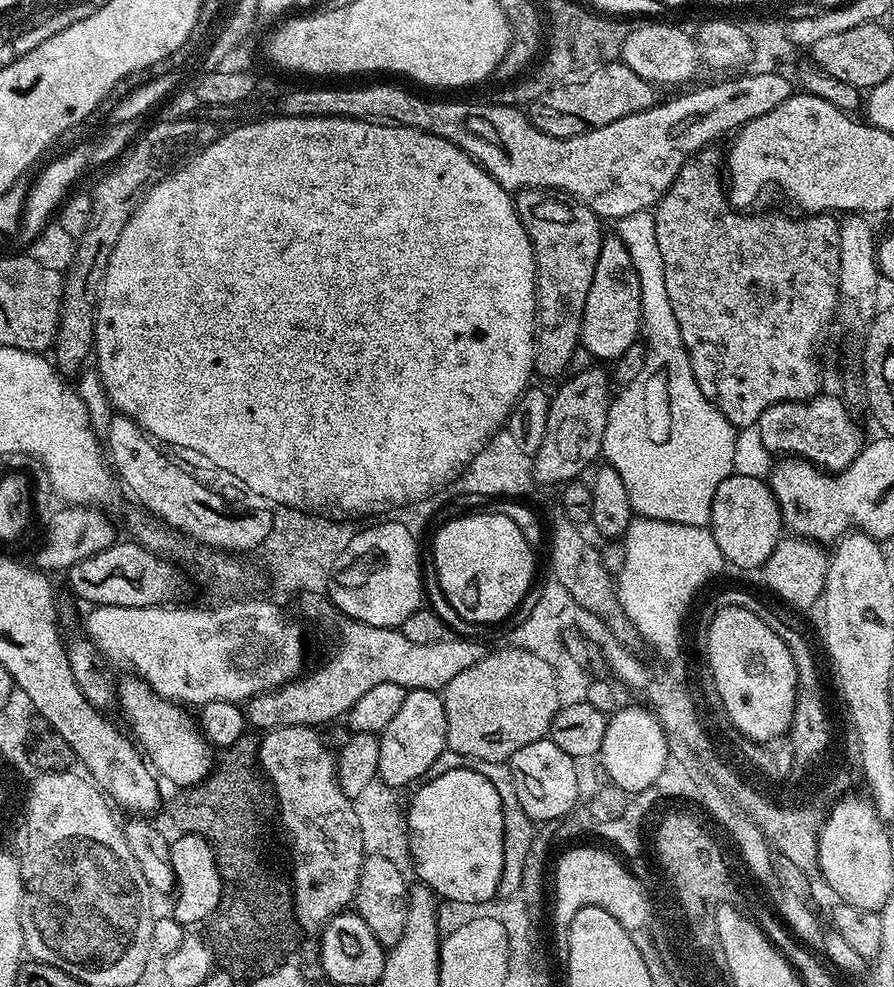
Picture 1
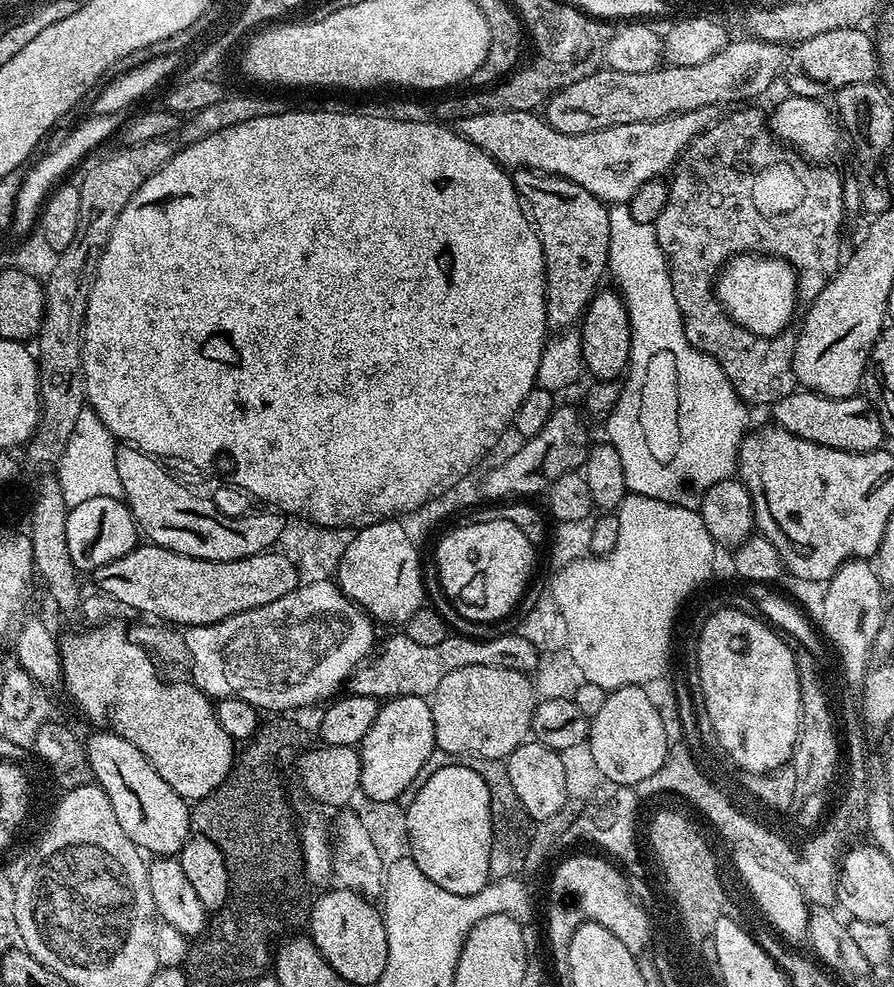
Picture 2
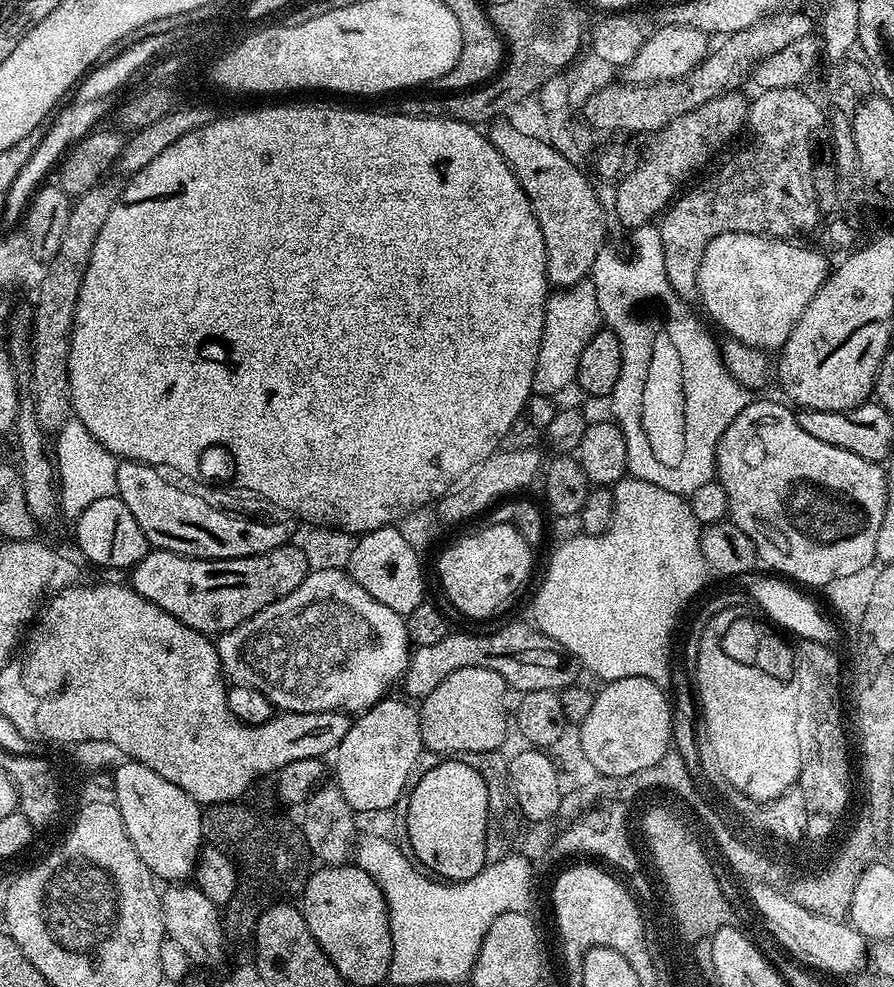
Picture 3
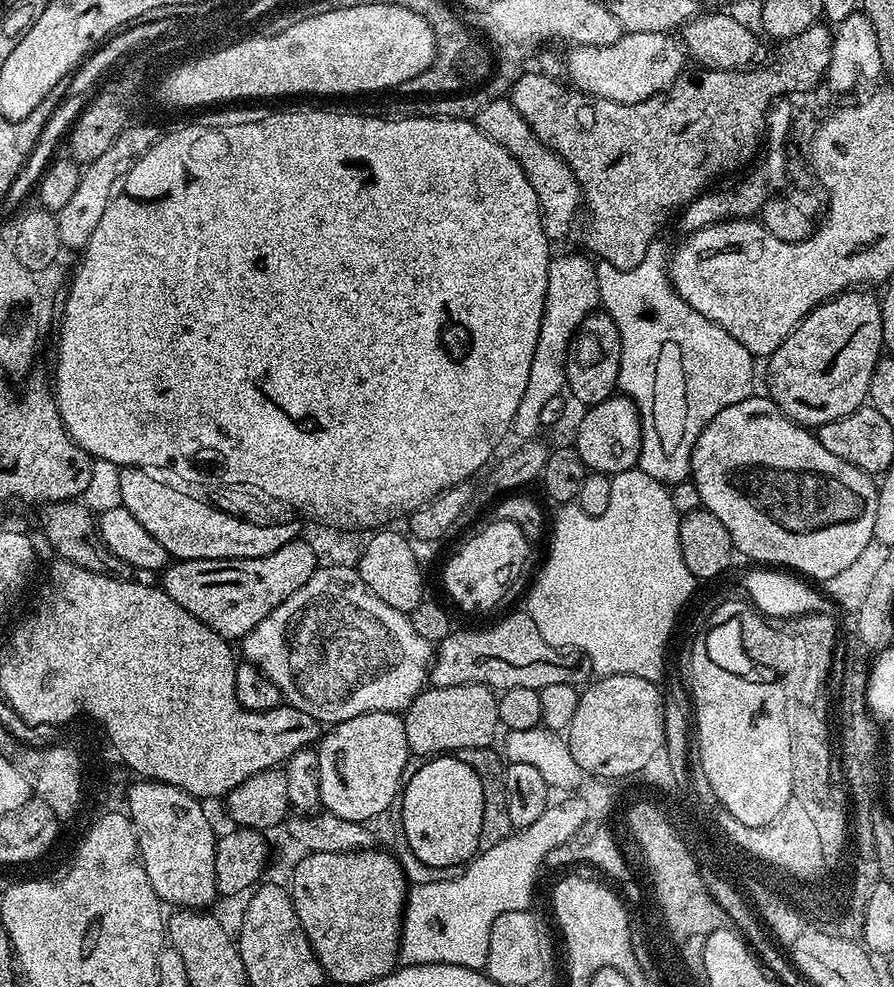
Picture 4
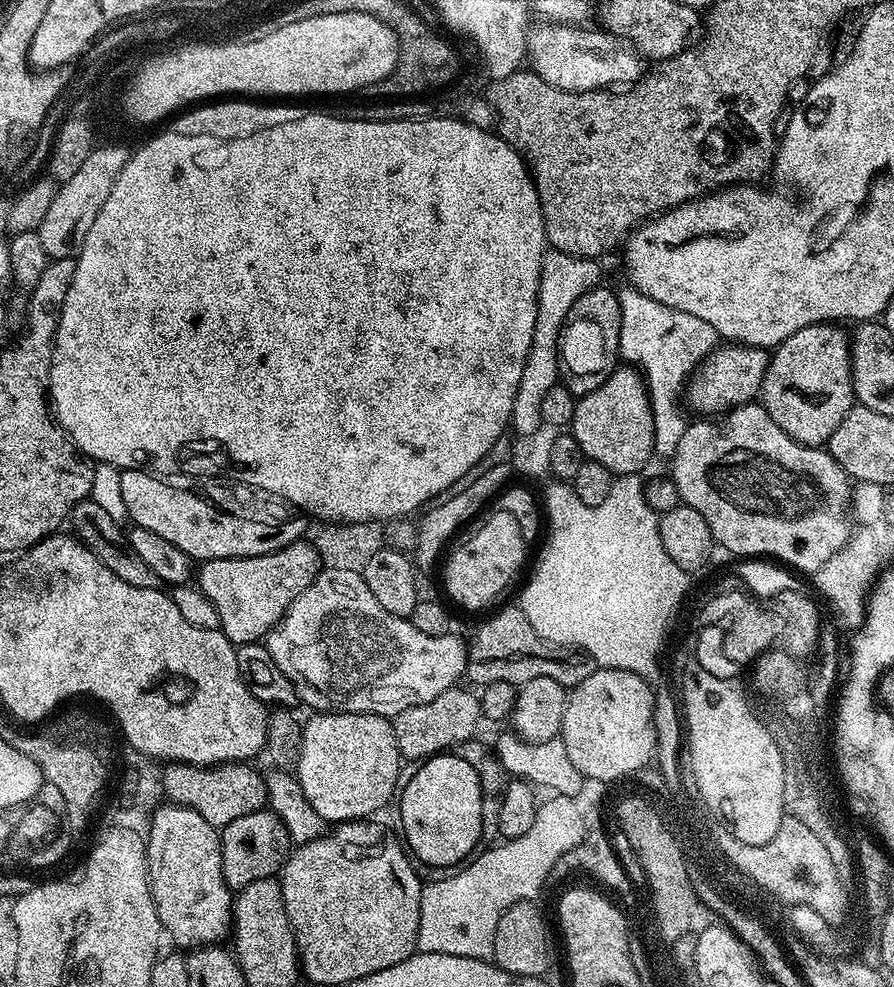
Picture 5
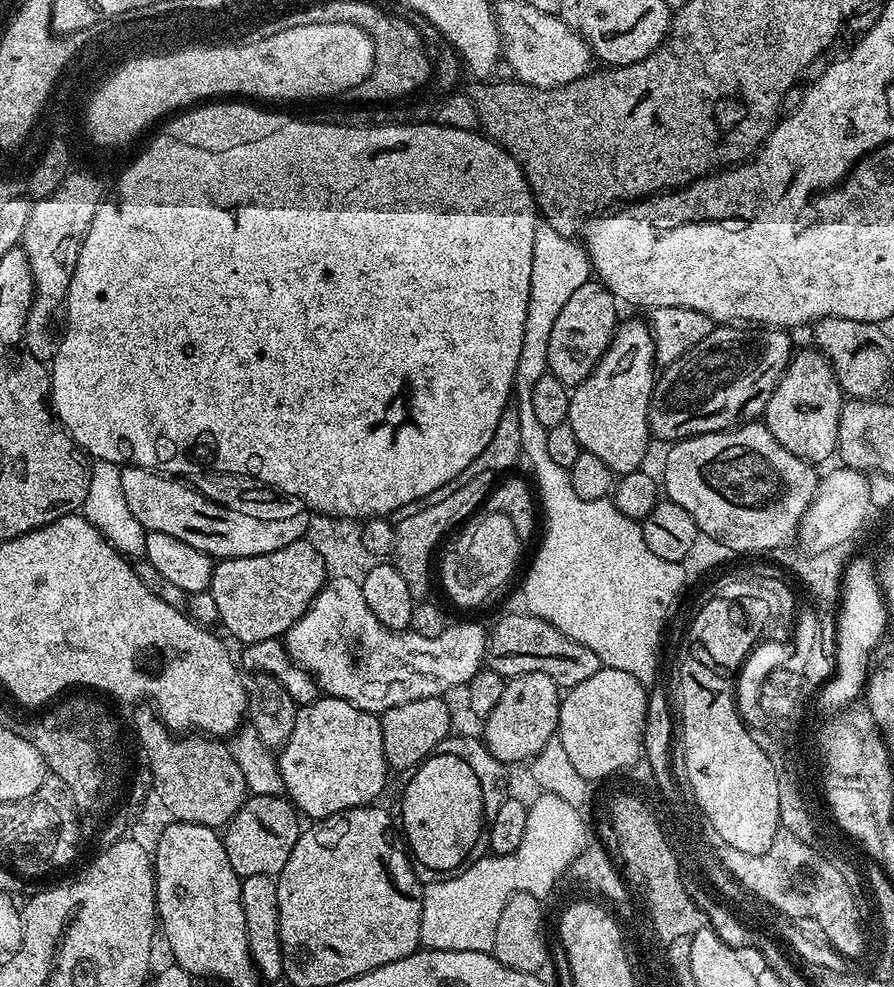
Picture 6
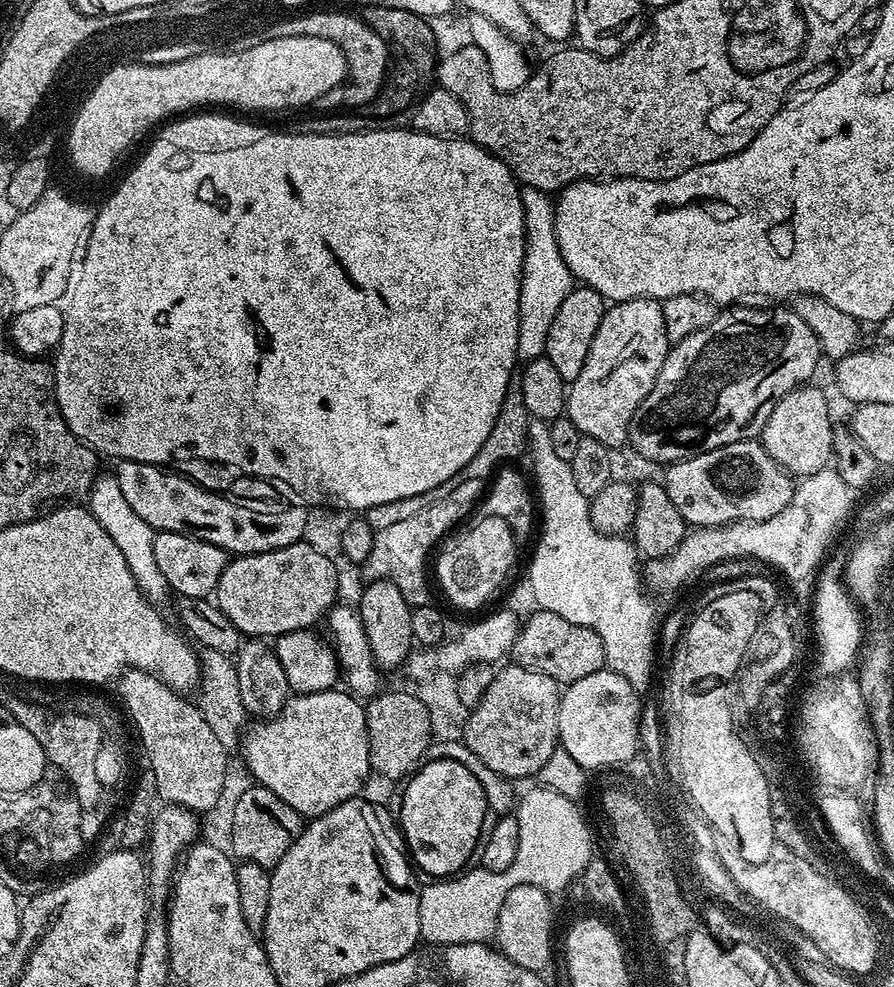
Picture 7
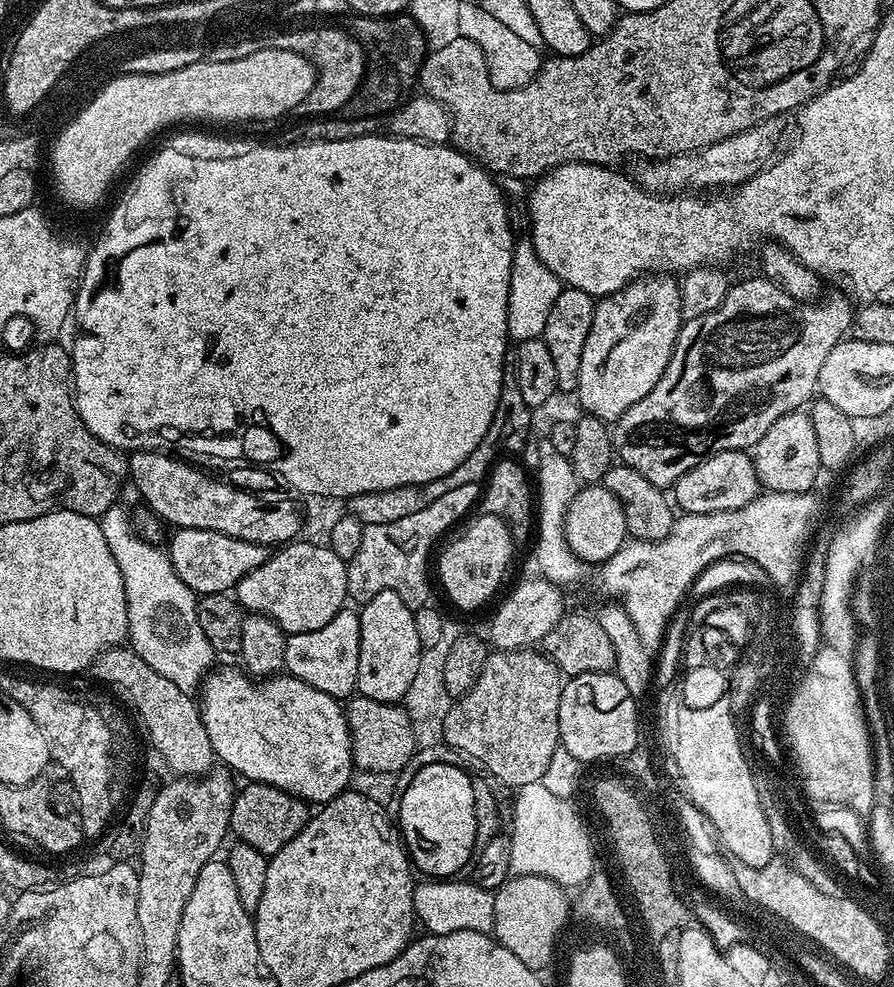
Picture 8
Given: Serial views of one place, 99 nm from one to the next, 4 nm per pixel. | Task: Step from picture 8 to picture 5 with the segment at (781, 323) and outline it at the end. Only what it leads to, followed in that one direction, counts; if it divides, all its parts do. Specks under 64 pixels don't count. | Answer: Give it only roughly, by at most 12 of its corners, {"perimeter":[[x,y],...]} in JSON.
{"perimeter":[[718,346],[689,376],[687,407],[712,418],[761,395],[763,348]]}

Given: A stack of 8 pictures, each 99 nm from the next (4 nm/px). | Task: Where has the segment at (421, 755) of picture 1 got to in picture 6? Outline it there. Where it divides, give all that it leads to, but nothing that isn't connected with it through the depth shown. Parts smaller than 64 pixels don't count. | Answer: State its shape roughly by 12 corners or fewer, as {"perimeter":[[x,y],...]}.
{"perimeter":[[321,695],[279,749],[309,821],[371,805],[390,769],[373,713]]}

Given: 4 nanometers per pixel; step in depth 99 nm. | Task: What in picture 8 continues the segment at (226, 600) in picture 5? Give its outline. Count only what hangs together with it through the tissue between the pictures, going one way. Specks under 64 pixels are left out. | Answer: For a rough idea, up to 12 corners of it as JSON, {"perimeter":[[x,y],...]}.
{"perimeter":[[323,543],[277,547],[237,581],[245,613],[322,630],[348,600]]}

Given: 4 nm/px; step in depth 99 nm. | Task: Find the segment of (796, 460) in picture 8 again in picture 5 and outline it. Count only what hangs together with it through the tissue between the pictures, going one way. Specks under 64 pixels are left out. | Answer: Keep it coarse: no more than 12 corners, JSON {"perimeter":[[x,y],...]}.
{"perimeter":[[811,324],[771,353],[764,408],[827,445],[854,407],[852,345]]}

